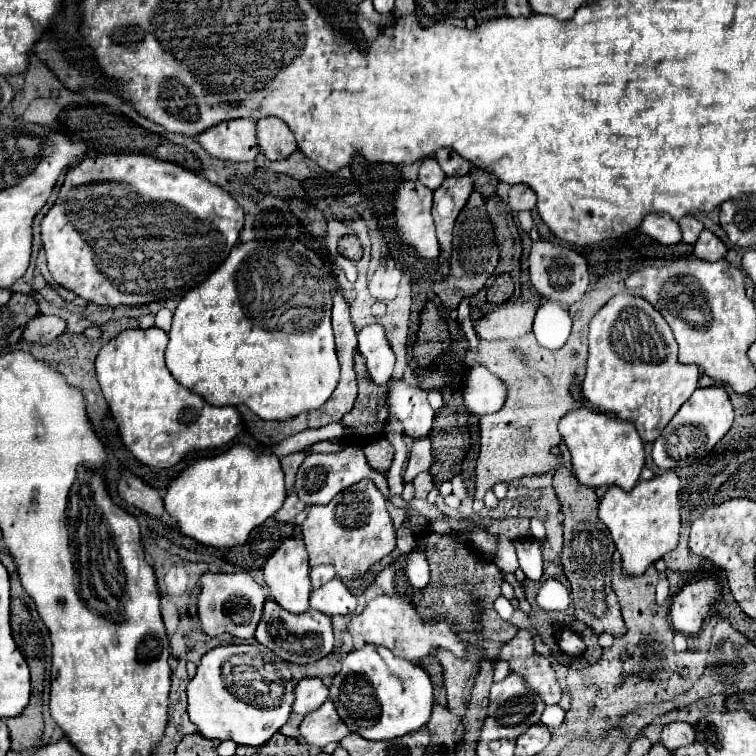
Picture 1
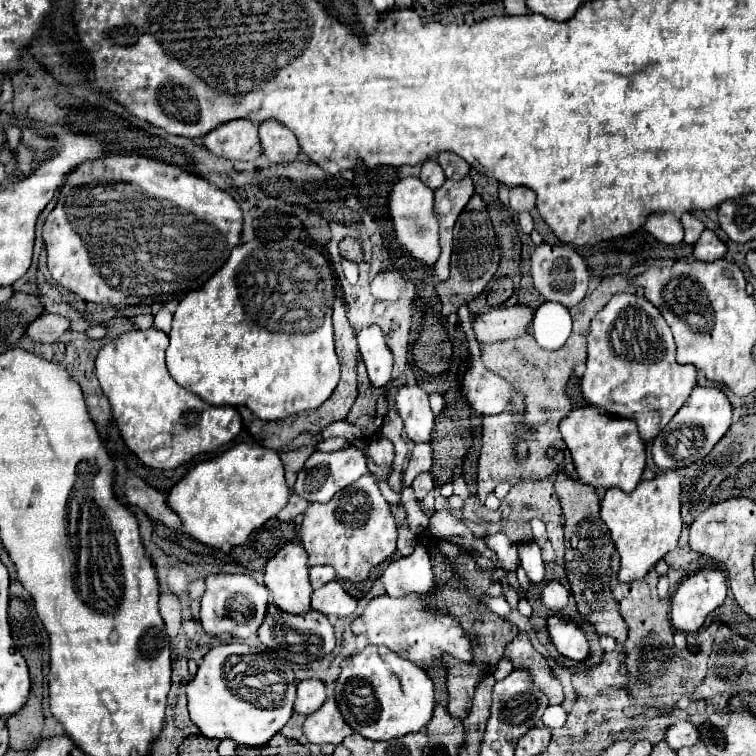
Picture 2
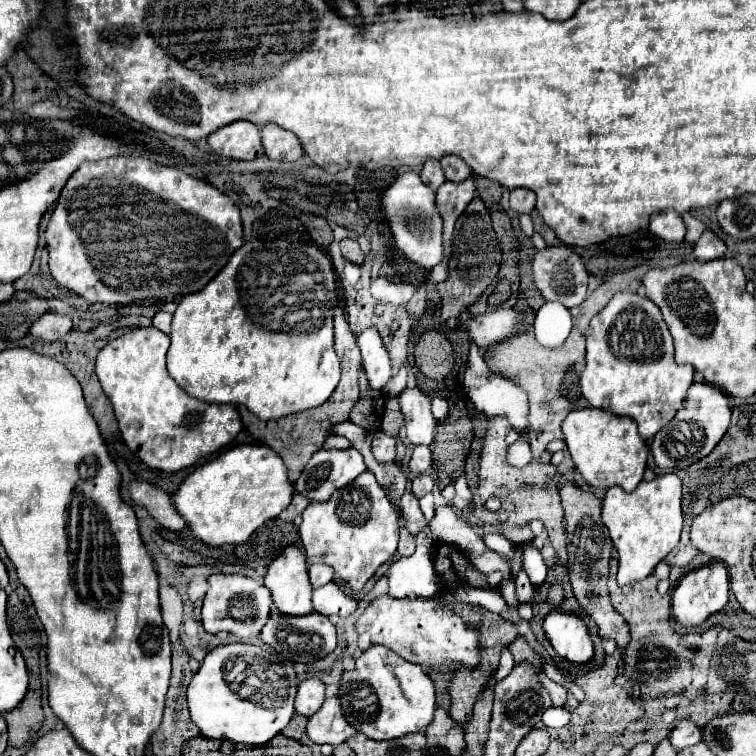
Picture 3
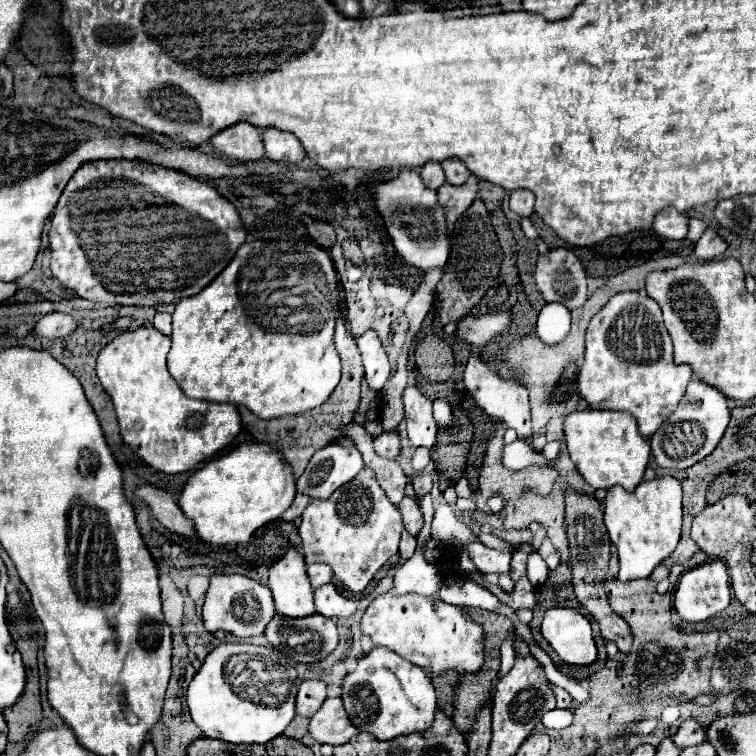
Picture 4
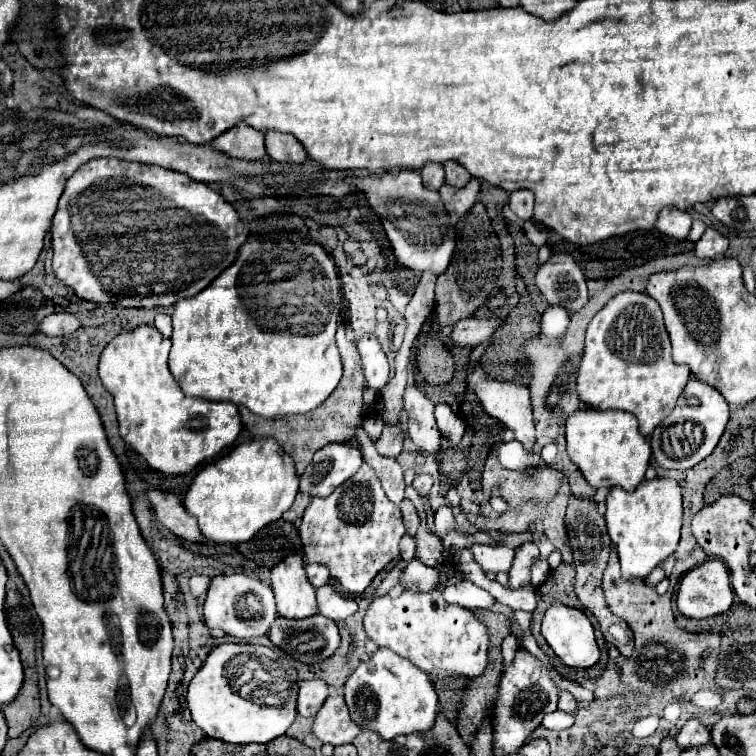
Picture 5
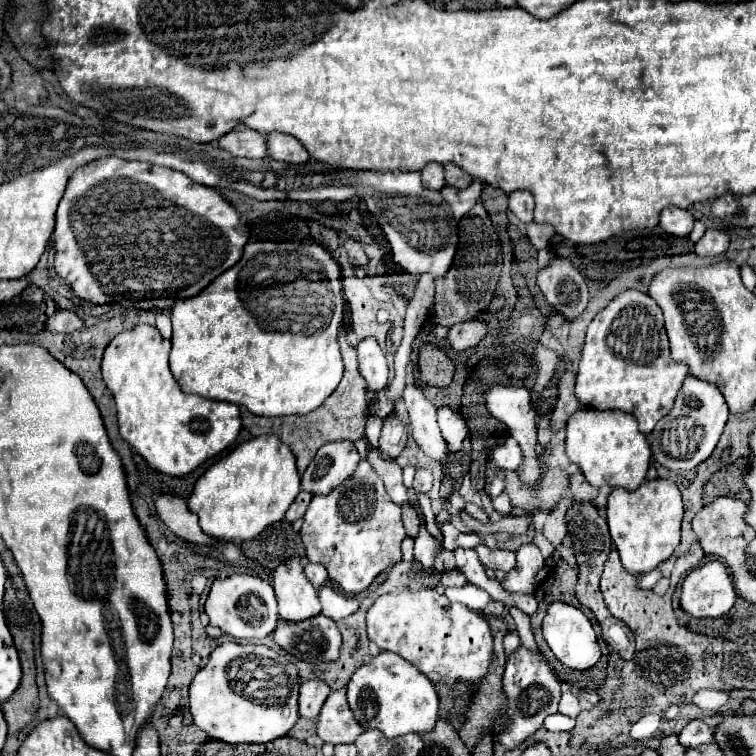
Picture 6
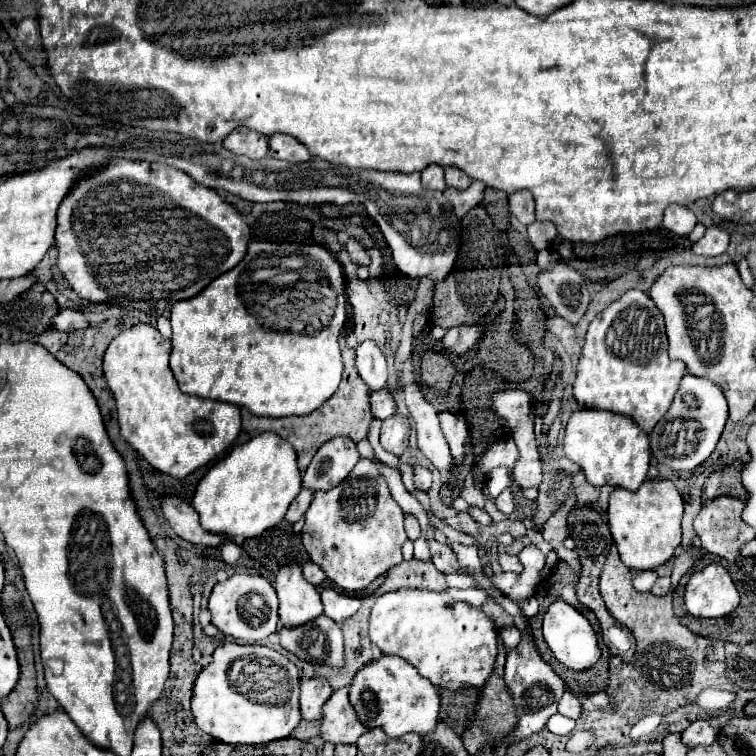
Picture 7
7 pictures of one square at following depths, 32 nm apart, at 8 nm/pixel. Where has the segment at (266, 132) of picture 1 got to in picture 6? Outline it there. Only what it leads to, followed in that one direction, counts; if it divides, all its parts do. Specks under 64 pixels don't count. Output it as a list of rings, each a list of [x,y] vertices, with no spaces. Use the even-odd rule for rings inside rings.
[[[270,132],[266,136],[266,146],[268,146],[268,156],[280,162],[290,162],[290,164],[302,164],[310,158],[306,148],[290,134],[280,134],[280,132]]]

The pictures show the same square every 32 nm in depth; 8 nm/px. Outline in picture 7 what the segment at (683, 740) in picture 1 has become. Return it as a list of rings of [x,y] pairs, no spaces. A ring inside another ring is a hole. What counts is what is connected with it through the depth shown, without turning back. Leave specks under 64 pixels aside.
[[[694,720],[684,732],[682,732],[682,740],[686,746],[694,748],[694,746],[700,746],[700,744],[712,744],[716,742],[716,734],[718,730],[712,728],[708,722],[704,720]]]

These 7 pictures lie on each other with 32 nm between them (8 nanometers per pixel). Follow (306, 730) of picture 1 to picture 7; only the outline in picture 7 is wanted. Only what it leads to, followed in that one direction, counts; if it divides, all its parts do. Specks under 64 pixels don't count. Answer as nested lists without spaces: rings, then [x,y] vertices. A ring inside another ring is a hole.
[[[348,686],[336,690],[324,704],[320,738],[332,744],[356,744],[364,732],[368,732],[368,728],[360,724],[354,708],[350,706]]]

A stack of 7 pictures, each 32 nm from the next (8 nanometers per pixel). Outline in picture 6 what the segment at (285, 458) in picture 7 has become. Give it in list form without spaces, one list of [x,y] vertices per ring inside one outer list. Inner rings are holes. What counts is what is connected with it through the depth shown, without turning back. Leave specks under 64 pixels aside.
[[[260,436],[216,460],[196,480],[186,504],[188,510],[200,518],[204,534],[220,542],[246,542],[258,536],[266,526],[282,520],[298,492],[300,476],[288,446],[276,436]]]

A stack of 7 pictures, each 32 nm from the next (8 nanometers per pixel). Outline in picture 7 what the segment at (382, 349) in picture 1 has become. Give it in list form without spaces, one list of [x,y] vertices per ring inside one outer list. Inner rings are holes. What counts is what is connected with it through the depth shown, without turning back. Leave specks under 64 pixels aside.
[[[366,340],[358,344],[356,348],[356,368],[360,372],[360,378],[368,384],[368,388],[382,390],[386,386],[388,368],[386,368],[386,356],[382,350],[374,344],[374,340]]]

